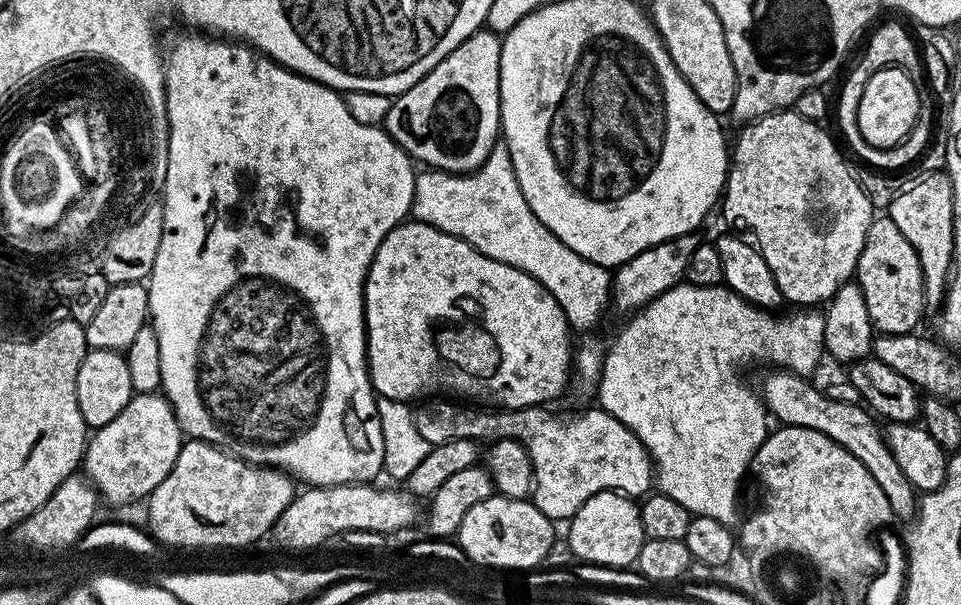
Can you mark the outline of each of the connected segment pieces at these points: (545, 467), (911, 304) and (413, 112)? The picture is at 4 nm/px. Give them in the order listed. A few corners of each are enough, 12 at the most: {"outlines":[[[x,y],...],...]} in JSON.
{"outlines":[[[432,398],[414,412],[433,445],[516,440],[530,499],[571,521],[599,492],[640,498],[654,465],[599,406],[485,410]],[[886,214],[854,280],[877,333],[911,333],[926,312],[918,254]],[[477,30],[382,127],[413,161],[467,174],[498,143],[500,46]]]}

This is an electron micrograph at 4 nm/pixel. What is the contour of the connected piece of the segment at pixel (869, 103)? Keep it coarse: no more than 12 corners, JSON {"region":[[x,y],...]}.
{"region":[[903,68],[866,82],[858,130],[870,148],[907,141],[921,89]]}

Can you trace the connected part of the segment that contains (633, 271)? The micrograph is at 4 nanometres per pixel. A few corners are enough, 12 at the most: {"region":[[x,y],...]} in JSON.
{"region":[[696,234],[615,269],[611,307],[635,314],[688,275]]}

